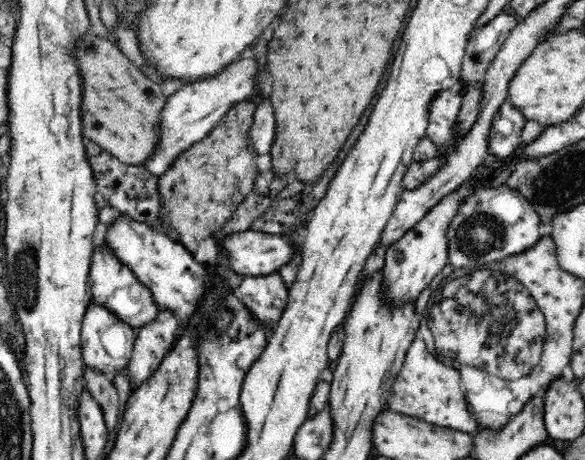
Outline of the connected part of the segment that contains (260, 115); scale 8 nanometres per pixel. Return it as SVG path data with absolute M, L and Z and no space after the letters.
M263 100L255 110L250 128L250 141L257 154L267 154L273 140L275 140L275 116L271 104Z

